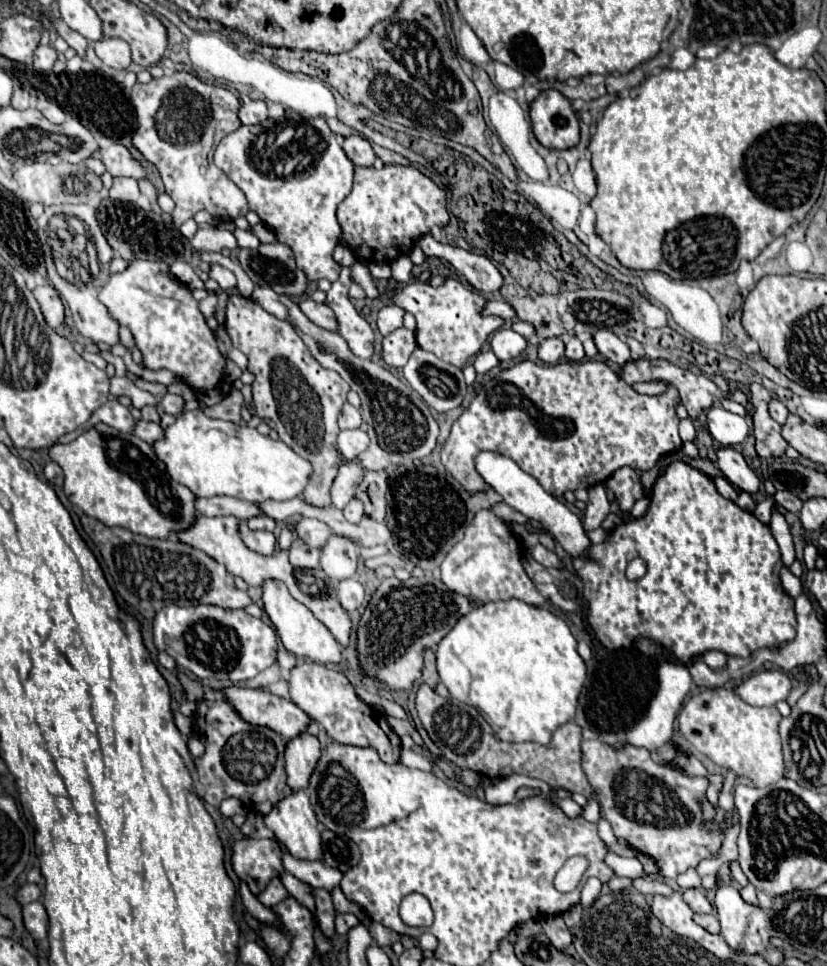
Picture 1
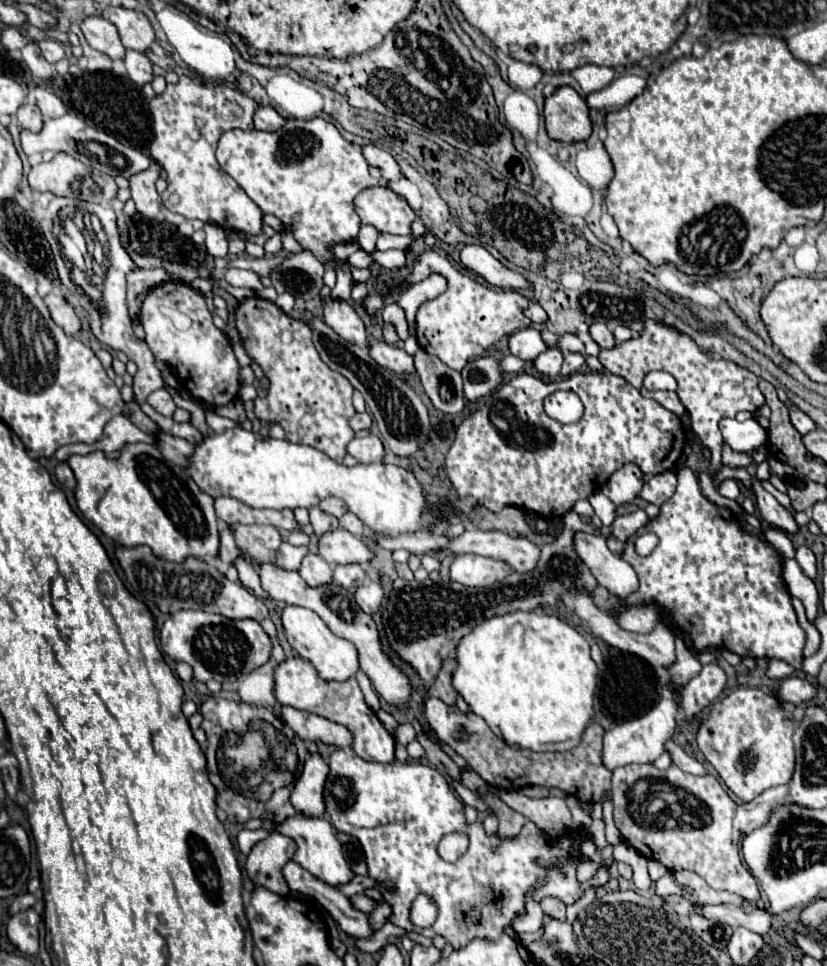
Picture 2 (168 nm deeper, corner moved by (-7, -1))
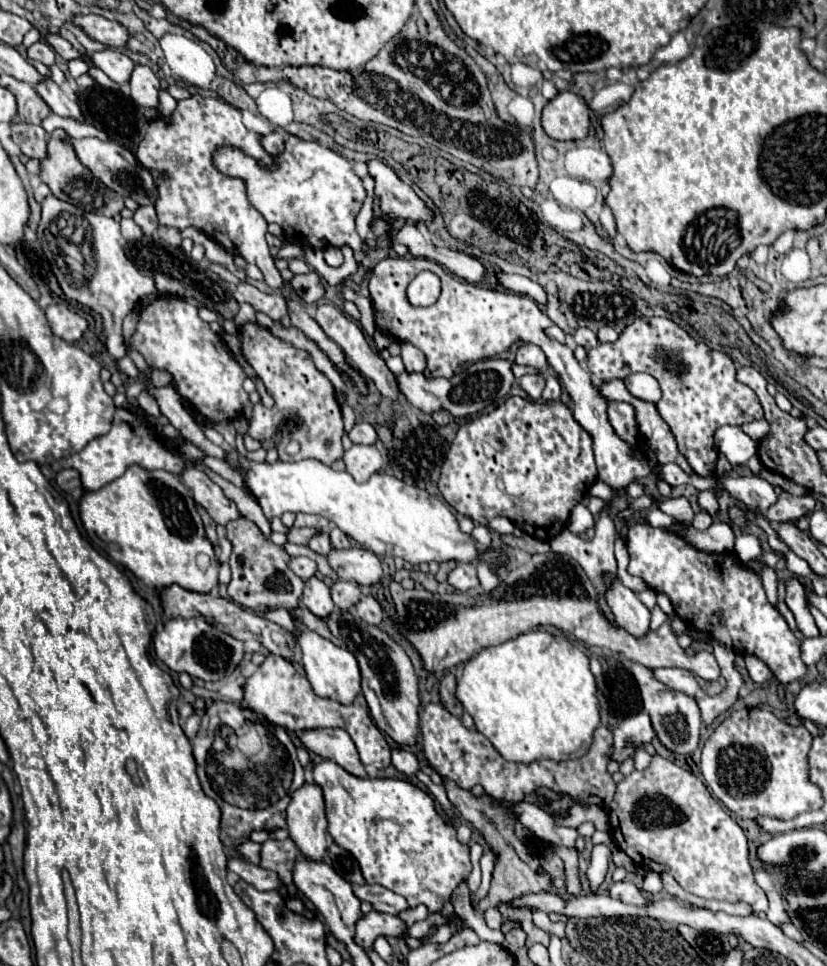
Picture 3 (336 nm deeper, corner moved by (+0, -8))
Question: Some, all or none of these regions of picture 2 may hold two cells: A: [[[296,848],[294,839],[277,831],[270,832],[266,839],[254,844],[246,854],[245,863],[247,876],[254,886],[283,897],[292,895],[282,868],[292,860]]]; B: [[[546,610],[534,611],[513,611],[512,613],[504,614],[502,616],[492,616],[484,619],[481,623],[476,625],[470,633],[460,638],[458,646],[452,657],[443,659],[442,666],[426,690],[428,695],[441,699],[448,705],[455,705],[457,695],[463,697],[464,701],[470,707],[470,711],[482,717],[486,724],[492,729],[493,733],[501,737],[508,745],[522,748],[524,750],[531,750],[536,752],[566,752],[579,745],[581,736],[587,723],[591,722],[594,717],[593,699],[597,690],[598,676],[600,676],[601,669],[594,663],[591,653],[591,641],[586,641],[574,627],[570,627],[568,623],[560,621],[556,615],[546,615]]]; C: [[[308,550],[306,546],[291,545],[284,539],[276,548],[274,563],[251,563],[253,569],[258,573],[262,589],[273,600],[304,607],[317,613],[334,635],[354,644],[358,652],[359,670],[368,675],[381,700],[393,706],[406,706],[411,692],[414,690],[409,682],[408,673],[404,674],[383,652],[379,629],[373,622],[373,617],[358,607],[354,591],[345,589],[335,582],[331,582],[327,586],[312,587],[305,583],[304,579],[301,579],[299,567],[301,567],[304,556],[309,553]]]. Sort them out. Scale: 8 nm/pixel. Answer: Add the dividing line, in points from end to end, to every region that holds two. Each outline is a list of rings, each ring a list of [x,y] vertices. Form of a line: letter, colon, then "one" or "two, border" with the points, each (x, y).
A: one
B: two, border (453, 655), (456, 665), (451, 672), (451, 684), (458, 694)
C: two, border (273, 563), (282, 568), (298, 570)

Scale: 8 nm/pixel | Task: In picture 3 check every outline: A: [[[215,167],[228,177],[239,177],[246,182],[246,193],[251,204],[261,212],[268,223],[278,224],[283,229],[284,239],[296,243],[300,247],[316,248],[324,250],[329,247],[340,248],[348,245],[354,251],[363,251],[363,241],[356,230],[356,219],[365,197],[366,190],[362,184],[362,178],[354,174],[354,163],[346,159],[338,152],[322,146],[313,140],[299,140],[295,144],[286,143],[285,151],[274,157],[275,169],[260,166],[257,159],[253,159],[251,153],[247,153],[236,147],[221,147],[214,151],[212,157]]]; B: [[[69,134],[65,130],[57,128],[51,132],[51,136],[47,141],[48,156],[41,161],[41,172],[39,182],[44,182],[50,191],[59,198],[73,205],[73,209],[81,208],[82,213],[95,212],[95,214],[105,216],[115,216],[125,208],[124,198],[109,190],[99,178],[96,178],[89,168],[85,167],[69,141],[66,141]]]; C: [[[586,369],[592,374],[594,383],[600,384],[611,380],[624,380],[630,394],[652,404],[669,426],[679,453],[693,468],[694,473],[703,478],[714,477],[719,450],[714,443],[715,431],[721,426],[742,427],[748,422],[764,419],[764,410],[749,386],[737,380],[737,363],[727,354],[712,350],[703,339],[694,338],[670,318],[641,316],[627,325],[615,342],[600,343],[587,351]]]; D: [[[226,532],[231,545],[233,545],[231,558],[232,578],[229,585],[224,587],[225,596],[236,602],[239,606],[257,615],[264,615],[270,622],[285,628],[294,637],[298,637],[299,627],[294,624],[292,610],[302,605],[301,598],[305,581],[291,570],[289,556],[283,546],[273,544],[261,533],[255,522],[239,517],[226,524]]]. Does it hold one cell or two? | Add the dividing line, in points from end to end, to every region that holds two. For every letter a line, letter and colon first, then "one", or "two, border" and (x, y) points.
A: one
B: one
C: two, border (623, 379), (631, 373), (648, 373), (659, 386), (661, 395), (656, 403)
D: two, border (264, 614), (267, 610), (277, 607), (286, 609), (290, 614)

